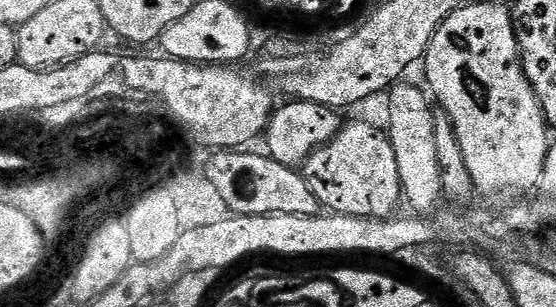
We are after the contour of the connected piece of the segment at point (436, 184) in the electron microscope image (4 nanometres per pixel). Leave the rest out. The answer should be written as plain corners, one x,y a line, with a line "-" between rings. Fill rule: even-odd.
403,82
389,90
390,122
386,129
400,173
403,197
413,213
428,216
436,212
443,199
443,181
440,180
439,160
436,159
435,111
429,95

